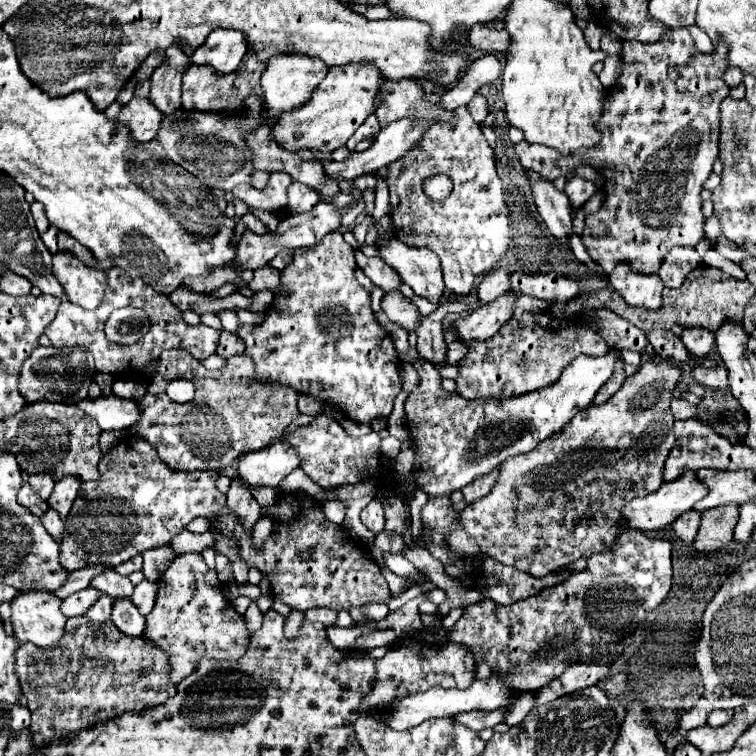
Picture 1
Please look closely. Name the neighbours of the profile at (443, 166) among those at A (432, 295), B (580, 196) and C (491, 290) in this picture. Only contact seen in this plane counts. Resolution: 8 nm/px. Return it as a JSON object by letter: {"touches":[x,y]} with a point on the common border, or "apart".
{"A":{"touches":[429,250]},"B":"apart","C":{"touches":[482,278]}}

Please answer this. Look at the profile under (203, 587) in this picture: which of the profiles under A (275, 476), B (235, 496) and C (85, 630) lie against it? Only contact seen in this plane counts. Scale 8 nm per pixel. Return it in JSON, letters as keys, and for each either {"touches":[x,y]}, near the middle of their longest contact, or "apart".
{"A":"apart","B":"apart","C":{"touches":[164,653]}}

